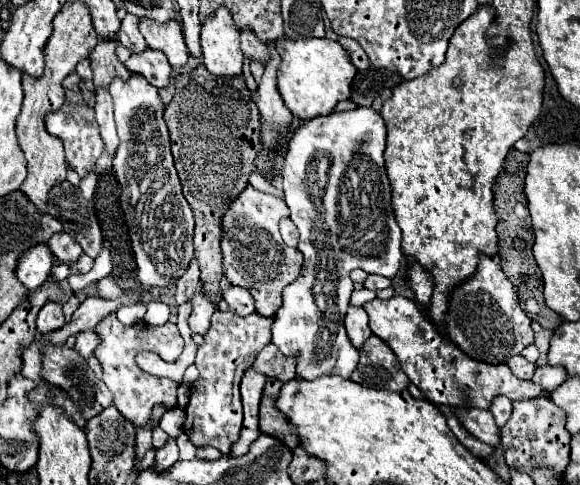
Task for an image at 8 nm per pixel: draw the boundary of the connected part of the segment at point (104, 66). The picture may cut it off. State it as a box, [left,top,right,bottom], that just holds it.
[89,38,129,86]

